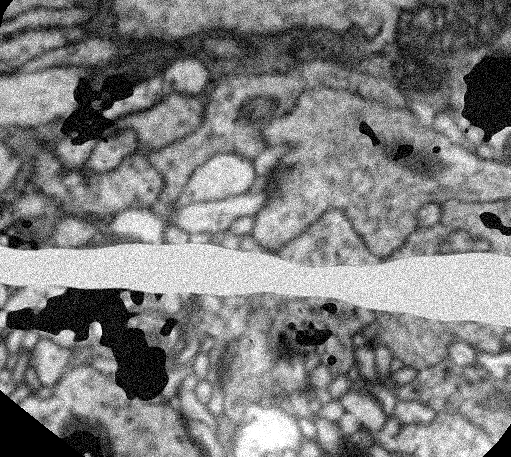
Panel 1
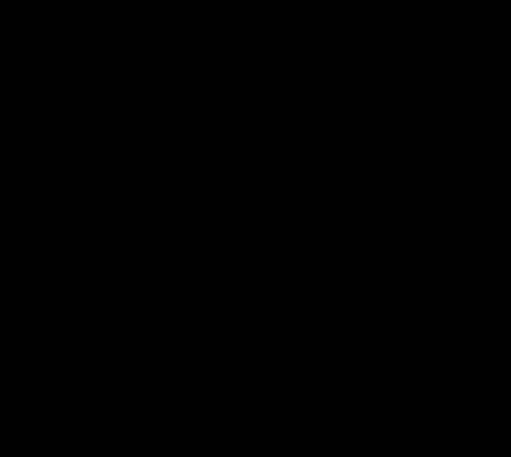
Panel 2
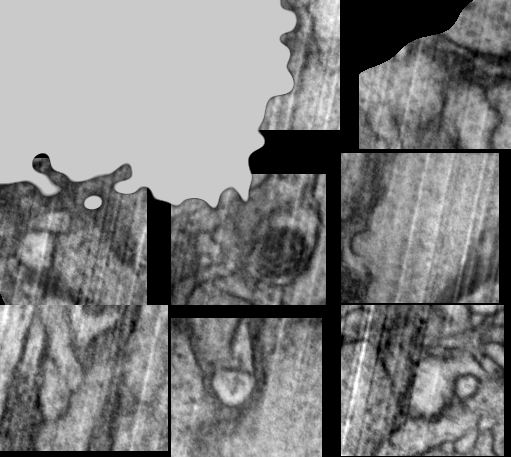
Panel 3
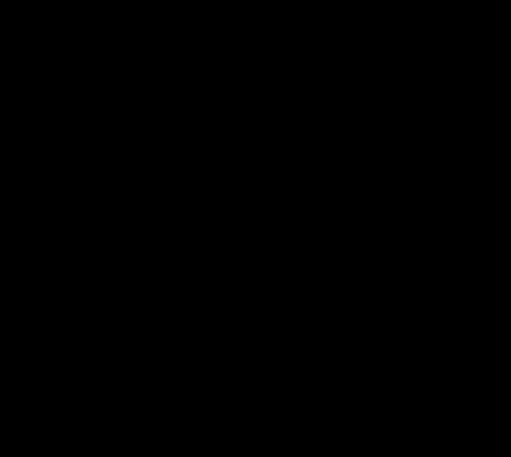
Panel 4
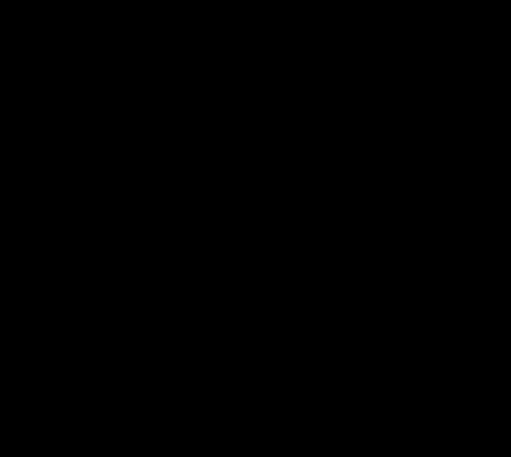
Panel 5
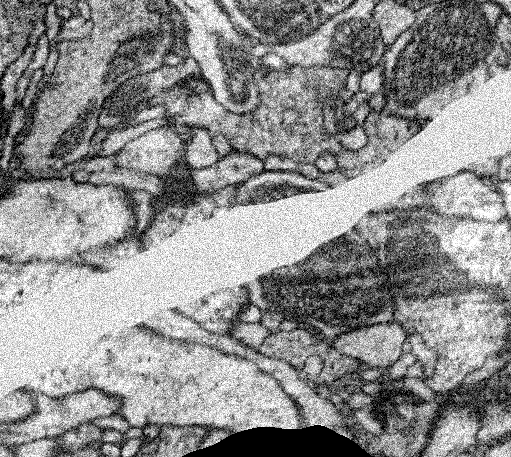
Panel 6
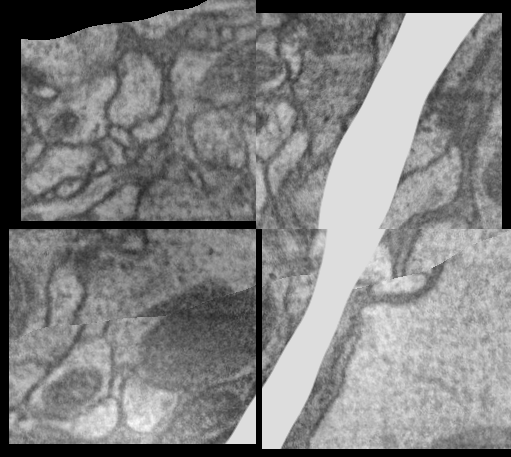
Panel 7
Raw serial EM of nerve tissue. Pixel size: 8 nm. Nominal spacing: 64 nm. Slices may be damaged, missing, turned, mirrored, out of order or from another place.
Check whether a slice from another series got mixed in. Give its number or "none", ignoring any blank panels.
6

